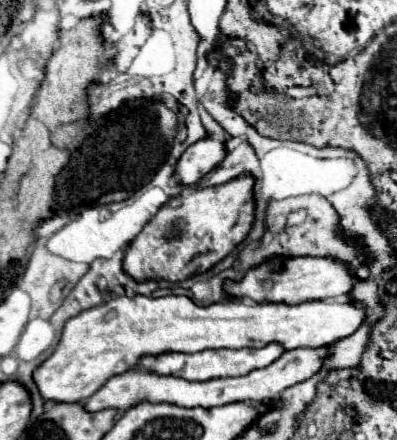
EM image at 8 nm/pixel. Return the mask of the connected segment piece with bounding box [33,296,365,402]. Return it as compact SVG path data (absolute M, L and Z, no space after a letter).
M121 296L67 320L55 352L33 376L45 400L85 402L107 378L137 368L143 356L167 352L193 354L207 348L263 348L269 342L279 342L285 350L327 348L331 342L351 336L363 322L365 310L355 306L355 302L311 300L287 306L231 298L227 302L197 306L187 296Z

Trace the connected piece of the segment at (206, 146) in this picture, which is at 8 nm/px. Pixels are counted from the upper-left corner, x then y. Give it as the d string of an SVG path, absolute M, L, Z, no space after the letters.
M203 138L191 144L181 154L175 172L181 178L181 184L189 186L189 184L199 182L213 168L217 168L225 156L227 156L227 150L223 142L217 142L213 138Z

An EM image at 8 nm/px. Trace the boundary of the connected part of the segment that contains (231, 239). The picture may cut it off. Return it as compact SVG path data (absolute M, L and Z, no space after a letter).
M243 174L225 184L207 186L167 202L129 244L123 258L123 272L135 282L181 282L207 272L211 266L229 256L249 234L255 220L253 184L255 178Z

